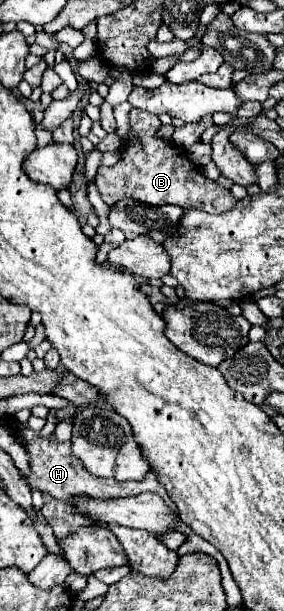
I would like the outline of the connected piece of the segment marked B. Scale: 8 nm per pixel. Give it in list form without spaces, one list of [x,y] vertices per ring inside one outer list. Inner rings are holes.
[[[134,109],[130,113],[130,123],[132,139],[124,145],[122,159],[114,167],[98,169],[96,187],[106,205],[114,207],[122,199],[134,199],[148,205],[178,205],[184,209],[200,209],[206,213],[226,213],[236,205],[232,193],[218,183],[206,179],[202,171],[188,159],[182,147],[156,135],[160,127],[156,115]]]

